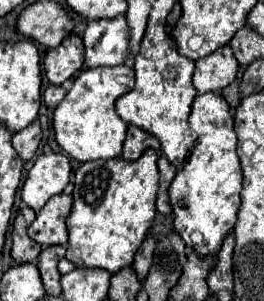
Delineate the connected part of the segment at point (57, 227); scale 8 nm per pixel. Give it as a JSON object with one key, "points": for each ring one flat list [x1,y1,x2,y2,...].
{"points":[[67,194,53,196,37,214,35,222,29,226,29,238,41,246,65,246,67,244,67,226,65,220,71,212,73,198]]}

